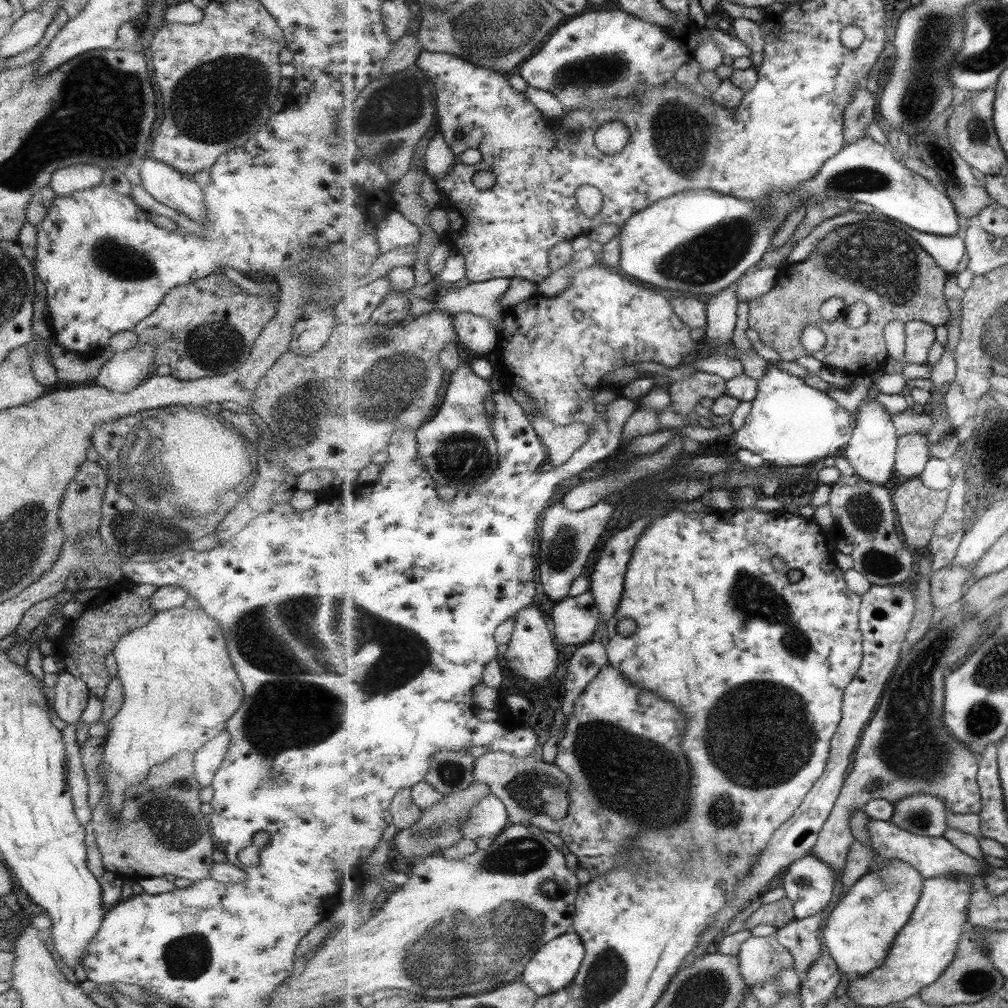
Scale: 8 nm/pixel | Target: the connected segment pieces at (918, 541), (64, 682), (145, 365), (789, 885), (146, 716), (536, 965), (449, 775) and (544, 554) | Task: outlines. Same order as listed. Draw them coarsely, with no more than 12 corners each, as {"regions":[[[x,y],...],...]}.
{"regions":[[[907,480],[893,499],[909,548],[930,546],[950,489]],[[66,670],[50,694],[57,715],[78,723],[91,697]],[[155,345],[116,351],[98,386],[128,393],[152,376]],[[813,852],[783,882],[798,919],[823,912],[837,873]],[[155,612],[113,654],[102,777],[126,787],[226,729],[244,687],[222,625]],[[582,935],[548,942],[522,975],[541,997],[570,986],[587,958]],[[440,750],[426,780],[445,795],[474,786],[470,750]],[[608,501],[580,512],[563,502],[541,526],[541,582],[570,596],[619,512]]]}

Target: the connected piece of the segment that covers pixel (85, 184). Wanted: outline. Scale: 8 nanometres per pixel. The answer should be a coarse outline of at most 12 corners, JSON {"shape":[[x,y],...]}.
{"shape":[[74,164],[52,172],[50,187],[68,197],[102,183],[104,170]]}

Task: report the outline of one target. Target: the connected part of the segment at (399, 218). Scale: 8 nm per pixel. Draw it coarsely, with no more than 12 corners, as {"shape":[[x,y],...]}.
{"shape":[[398,210],[378,225],[382,252],[422,242],[423,233]]}

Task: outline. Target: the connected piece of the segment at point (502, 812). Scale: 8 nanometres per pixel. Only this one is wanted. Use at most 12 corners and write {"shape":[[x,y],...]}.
{"shape":[[492,792],[476,803],[461,829],[466,839],[496,840],[511,824]]}

